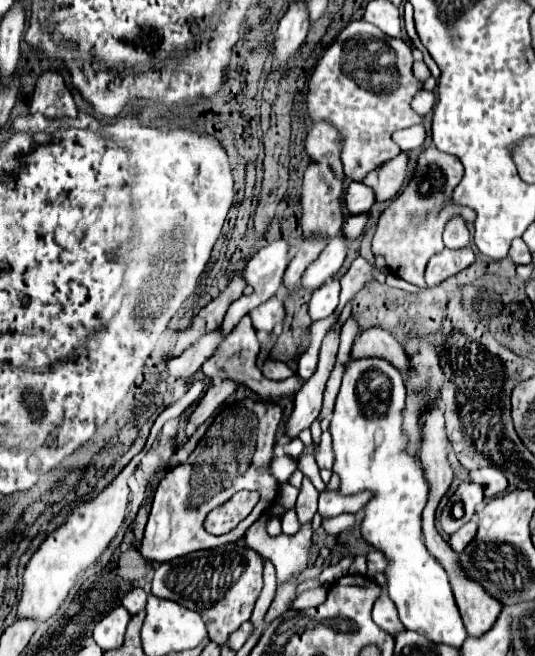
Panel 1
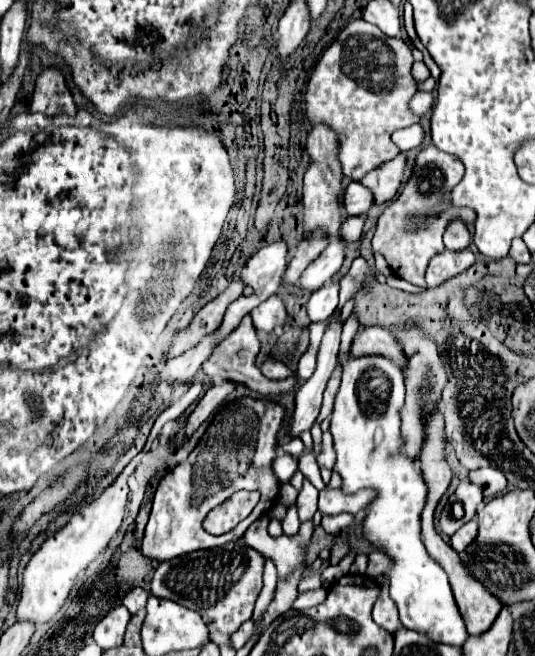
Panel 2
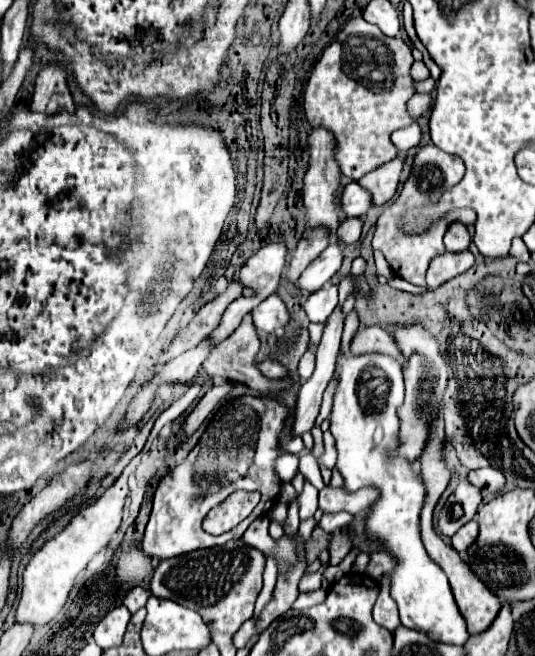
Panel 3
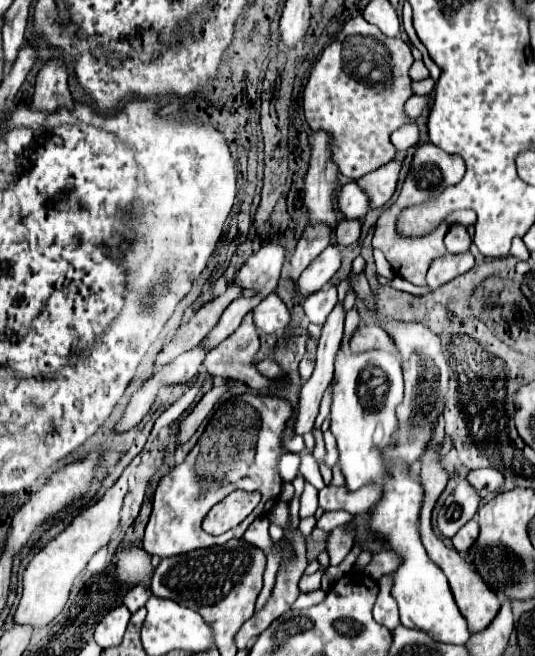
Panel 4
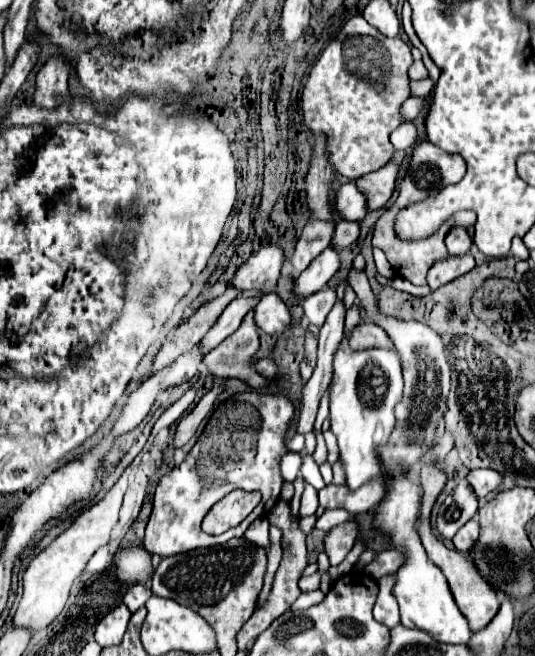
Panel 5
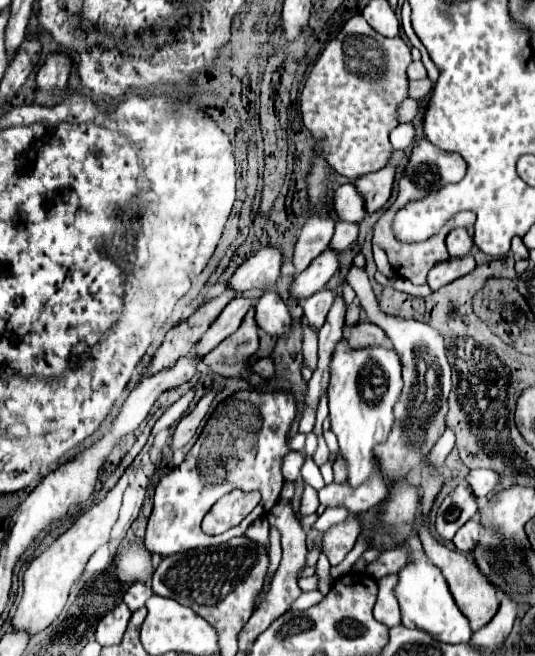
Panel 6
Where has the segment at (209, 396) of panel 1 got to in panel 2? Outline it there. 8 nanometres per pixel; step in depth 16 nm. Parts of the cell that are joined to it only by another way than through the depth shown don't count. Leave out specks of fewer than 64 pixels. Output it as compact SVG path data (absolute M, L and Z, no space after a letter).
M224 380L224 382L216 382L204 396L202 400L196 404L194 412L186 418L186 430L194 432L210 414L216 412L216 408L222 404L222 400L234 390L234 382L230 380Z

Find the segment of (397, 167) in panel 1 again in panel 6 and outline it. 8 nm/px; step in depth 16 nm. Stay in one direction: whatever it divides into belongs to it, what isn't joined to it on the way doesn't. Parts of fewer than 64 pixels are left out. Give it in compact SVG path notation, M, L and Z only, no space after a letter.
M384 166L378 172L372 172L368 176L360 176L352 182L354 188L358 192L362 192L364 206L366 206L368 214L380 210L388 202L390 192L392 192L392 184L394 184L394 174L396 174L394 166Z

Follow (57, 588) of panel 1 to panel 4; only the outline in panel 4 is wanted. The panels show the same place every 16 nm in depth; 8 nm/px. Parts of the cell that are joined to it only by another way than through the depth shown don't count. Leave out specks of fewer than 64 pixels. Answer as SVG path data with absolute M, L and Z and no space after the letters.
M118 478L118 482L96 504L82 508L82 512L72 520L72 524L30 560L22 576L24 592L14 614L14 624L32 626L34 630L44 628L62 612L76 576L86 568L90 558L110 542L110 536L120 522L120 508L124 502L124 494L128 492L128 488L120 486L122 484Z

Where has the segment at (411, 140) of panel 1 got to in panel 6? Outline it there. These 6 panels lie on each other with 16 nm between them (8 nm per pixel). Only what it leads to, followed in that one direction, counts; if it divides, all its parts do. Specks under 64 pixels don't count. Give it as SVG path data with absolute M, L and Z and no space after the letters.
M398 124L390 132L390 142L396 150L406 150L414 142L414 126L412 124Z

